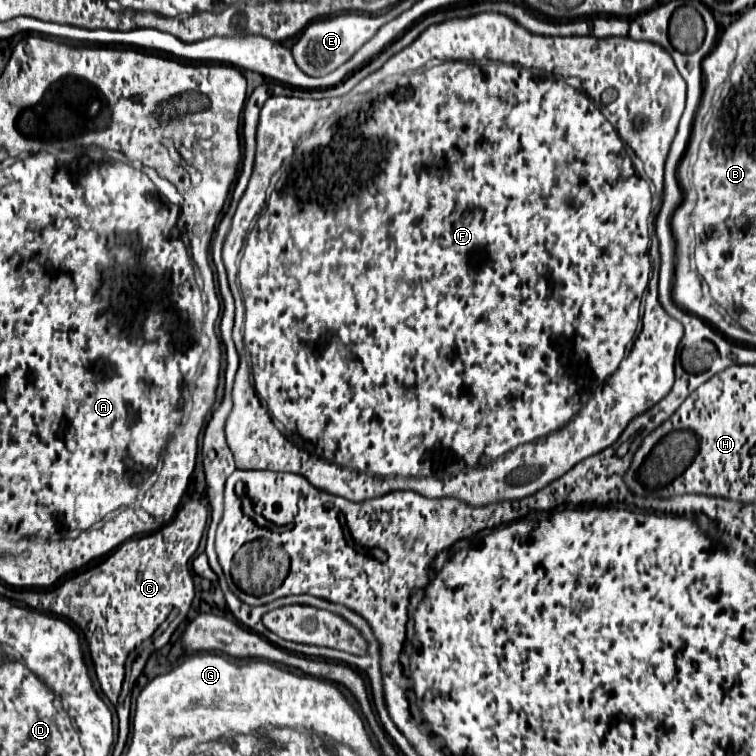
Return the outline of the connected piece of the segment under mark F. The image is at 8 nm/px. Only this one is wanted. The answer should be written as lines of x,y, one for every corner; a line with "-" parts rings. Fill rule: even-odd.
486,11
486,13
478,13
478,15
472,15
472,17
456,17
456,19
446,19
446,21
442,21
442,23
436,23
436,25
430,25
430,27
428,27
428,29
426,29
426,31
424,31
424,33
422,33
422,35
420,35
420,37
418,37
418,39
416,39
416,41
414,41
414,43
412,43
412,45
408,45
408,47
406,47
406,49
402,49
402,51
400,51
400,53
398,53
398,55
394,55
394,57
390,57
390,59
388,59
388,63
384,63
384,67
380,67
380,69
378,69
378,71
374,71
374,73
372,73
372,75
368,75
368,77
366,77
366,79
364,79
364,81
362,81
362,83
360,83
360,85
356,85
356,87
354,87
354,89
352,89
352,91
350,91
350,93
346,93
346,95
342,95
342,97
334,97
334,99
316,99
316,100
315,100
315,99
302,99
302,98
296,98
296,97
270,97
270,99
268,99
268,101
266,101
266,103
264,103
264,107
262,107
262,111
260,111
260,121
258,121
258,135
256,135
256,141
258,141
258,147
256,147
256,161
254,161
254,173
252,173
252,177
250,177
250,183
248,183
248,189
246,189
246,193
244,193
244,195
242,195
242,199
240,199
240,203
238,203
238,209
236,209
236,215
234,215
234,219
232,219
232,227
230,227
230,231
228,231
228,235
226,235
226,241
224,241
224,249
222,249
222,259
224,259
224,266
225,266
225,269
226,269
226,271
228,271
228,283
229,283
229,286
230,286
230,290
231,290
231,292
232,292
232,295
234,295
234,303
235,303
235,318
234,318
234,326
233,326
233,331
232,331
232,338
233,338
233,341
234,341
234,343
235,343
235,346
236,346
236,349
237,349
237,352
238,352
238,354
239,354
239,357
240,357
240,364
239,364
239,368
238,368
238,370
237,370
237,373
236,373
236,376
235,376
235,379
234,379
234,386
233,386
233,389
232,389
232,411
230,411
230,417
228,417
228,419
226,419
226,439
228,439
228,447
230,447
230,451
232,451
232,453
234,453
234,459
236,459
236,467
238,467
238,469
272,469
272,471
290,471
290,473
298,473
298,475
302,475
302,477
306,477
306,479
308,479
308,481
310,481
310,485
314,485
314,487
316,487
316,489
320,489
320,491
326,491
326,493
330,493
330,495
338,495
338,497
344,497
344,499
348,499
348,501
356,501
356,503
362,503
362,501
368,501
368,499
374,499
374,497
382,497
382,495
386,495
386,493
390,493
390,491
398,491
398,489
402,489
402,491
414,491
414,493
420,493
420,495
424,495
424,497
430,497
430,499
440,499
440,497
454,497
454,499
458,499
458,501
462,501
462,503
466,503
466,505
470,505
470,507
484,507
484,505
490,505
490,503
498,503
498,501
514,501
514,499
524,499
524,497
528,497
528,495
534,495
534,493
536,493
536,491
540,491
540,489
542,489
542,487
546,487
546,485
548,485
548,483
552,483
552,481
554,481
554,479
558,479
558,477
562,477
562,475
564,475
564,473
566,473
566,471
568,471
568,469
572,469
572,467
574,467
574,465
576,465
576,463
578,463
578,461
582,461
582,459
586,459
586,457
592,457
592,455
596,455
596,453
600,453
600,451
604,451
604,449
606,449
606,447
610,447
610,445
612,445
612,443
614,443
614,441
616,441
616,439
618,439
618,437
620,437
620,433
622,433
622,431
624,431
624,427
626,427
626,425
628,425
628,421
630,421
630,419
632,419
632,417
636,417
636,415
640,415
640,413
642,413
642,411
646,411
646,409
650,409
650,407
652,407
652,405
654,405
654,403
658,403
658,401
660,401
660,399
662,399
662,397
664,397
664,395
666,395
666,393
668,393
668,391
670,391
670,389
672,389
672,383
674,383
674,359
676,359
676,349
678,349
678,343
680,343
680,339
682,339
682,333
684,333
684,329
682,329
682,325
680,325
680,323
678,323
678,321
676,321
676,319
674,319
674,317
670,317
670,315
668,315
668,313
666,313
666,311
664,311
664,309
662,309
662,305
660,305
660,301
658,301
658,295
656,295
656,291
654,291
654,289
652,289
652,291
650,291
650,293
648,293
648,297
646,297
646,294
647,294
647,289
648,289
648,286
647,286
647,288
646,288
646,285
648,285
648,284
649,284
649,283
648,283
648,275
650,275
650,278
651,278
651,273
650,273
650,263
651,263
651,266
652,266
652,262
651,262
651,259
650,259
650,257
648,257
648,243
650,243
650,237
648,237
648,215
650,215
650,217
649,217
649,236
650,236
650,235
651,235
651,234
652,234
652,232
653,232
653,230
654,230
654,232
655,232
655,218
656,218
656,216
657,216
657,214
658,214
658,212
659,212
659,210
660,210
660,207
661,207
661,204
660,204
660,203
662,203
662,195
661,195
661,194
659,194
659,193
657,193
657,192
656,192
656,189
658,189
658,191
660,191
660,193
662,193
662,175
664,175
664,163
666,163
666,157
668,157
668,151
670,151
670,143
672,143
672,139
674,139
674,135
676,135
676,127
678,127
678,121
680,121
680,115
682,115
682,111
684,111
684,101
686,101
686,83
684,83
684,81
682,81
682,75
680,75
680,73
678,73
678,69
676,69
676,65
674,65
674,61
672,61
672,57
670,57
670,53
666,53
666,51
664,51
664,49
662,49
662,47
660,47
660,45
654,45
654,43
648,43
648,41
634,41
634,39
630,39
630,37
606,37
606,39
596,39
596,37
542,37
542,35
536,35
536,33
530,33
530,31
528,31
528,29
524,29
524,27
522,27
522,25
518,25
518,21
514,21
514,19
512,19
512,17
506,17
506,15
502,15
502,13
494,13
494,11
-
566,79
580,79
580,83
582,83
582,89
584,89
584,91
582,91
582,89
574,89
574,87
570,87
570,85
568,85
568,83
566,83
-
625,143
626,143
626,145
630,145
630,147
632,147
632,149
634,149
634,153
636,153
636,155
638,155
638,157
640,157
640,159
642,159
642,163
644,163
644,171
646,171
646,175
648,175
648,177
650,177
650,179
652,179
652,181
654,181
654,184
653,184
653,183
652,183
652,181
650,181
650,180
648,180
648,179
646,179
646,178
642,178
642,177
639,177
639,176
638,176
638,173
637,173
637,172
640,172
640,171
639,171
639,170
640,170
640,169
639,169
639,167
638,167
638,166
639,166
639,164
638,164
638,165
635,165
635,166
634,166
634,165
633,165
633,162
632,162
632,159
631,159
631,157
630,157
630,156
628,156
628,151
627,151
627,149
626,149
626,145
625,145
-
480,181
502,181
502,185
494,185
494,183
488,183
488,185
484,185
484,187
482,187
482,185
480,185
-
643,313
644,313
644,319
642,319
642,331
640,331
640,333
638,333
638,337
636,337
636,333
635,333
635,336
634,336
634,331
636,331
636,330
637,330
637,329
636,329
636,325
637,325
637,327
638,327
638,326
639,326
639,323
638,323
638,319
640,319
640,320
641,320
641,317
642,317
642,315
643,315
-
272,419
276,419
276,421
278,421
278,423
282,423
282,425
284,425
284,433
286,433
286,435
282,435
282,433
280,433
280,429
278,429
278,427
276,427
276,425
274,425
274,421
272,421

